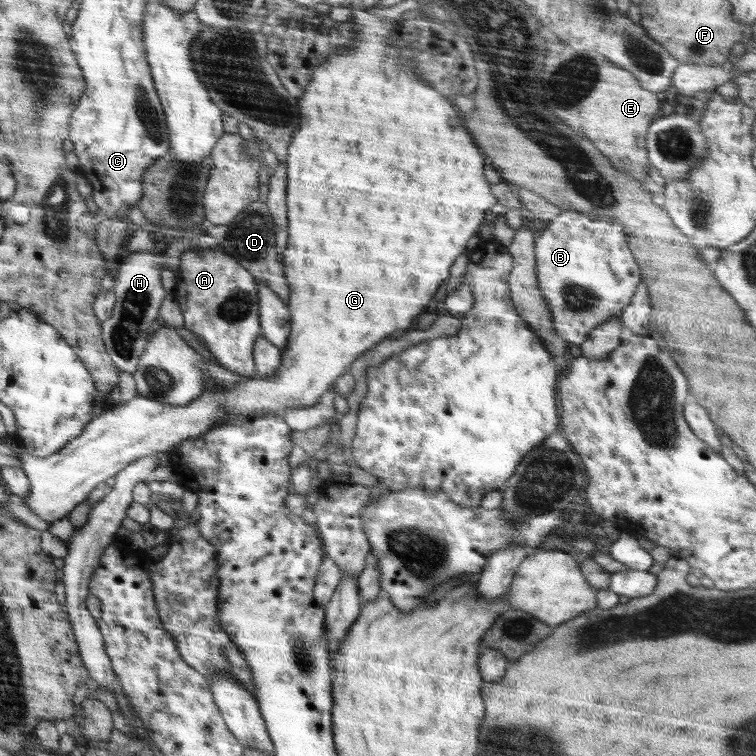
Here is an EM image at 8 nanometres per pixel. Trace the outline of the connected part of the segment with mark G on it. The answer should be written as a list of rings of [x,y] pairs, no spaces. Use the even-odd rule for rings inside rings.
[[[356,9],[353,11],[354,30],[349,33],[350,42],[343,48],[343,52],[338,55],[330,55],[324,63],[320,63],[316,70],[312,70],[312,77],[306,85],[306,90],[302,96],[298,98],[300,108],[300,124],[298,129],[294,131],[291,138],[291,144],[288,146],[288,154],[286,157],[286,176],[287,176],[287,212],[288,212],[288,248],[284,250],[283,264],[284,276],[288,287],[290,287],[290,297],[287,302],[291,316],[291,330],[288,336],[287,348],[281,351],[282,365],[276,376],[259,378],[254,377],[248,381],[237,383],[232,387],[225,388],[214,395],[201,395],[188,404],[188,406],[164,406],[160,402],[148,400],[142,395],[136,395],[130,401],[117,406],[109,407],[100,417],[93,420],[80,433],[80,436],[72,439],[60,452],[54,453],[47,457],[35,457],[28,453],[18,455],[23,471],[28,477],[30,491],[29,496],[24,498],[24,502],[28,505],[32,513],[36,517],[46,519],[46,522],[52,523],[69,516],[74,507],[81,502],[87,500],[91,491],[96,486],[108,478],[118,474],[128,463],[140,459],[148,454],[169,452],[178,448],[182,441],[200,437],[202,433],[206,433],[208,429],[212,429],[221,420],[227,420],[229,416],[237,416],[237,418],[245,418],[245,420],[253,420],[259,414],[267,414],[267,412],[281,413],[285,408],[303,408],[304,406],[312,406],[320,400],[320,397],[333,387],[335,381],[348,372],[349,367],[354,360],[361,356],[363,352],[369,350],[380,340],[384,340],[386,336],[395,336],[410,328],[412,324],[412,316],[418,318],[422,313],[422,308],[428,308],[428,300],[432,298],[432,294],[438,290],[438,286],[448,278],[448,268],[454,264],[454,260],[464,252],[466,242],[476,234],[476,230],[480,228],[480,224],[484,221],[486,210],[492,208],[499,200],[490,191],[490,183],[484,178],[484,158],[486,156],[481,152],[475,144],[472,135],[466,130],[463,117],[460,118],[461,112],[454,110],[454,106],[434,88],[428,86],[428,82],[422,80],[422,76],[416,78],[414,66],[410,66],[406,60],[404,64],[400,62],[400,70],[398,70],[398,56],[400,52],[390,47],[390,42],[394,40],[392,36],[396,36],[399,21],[401,18],[385,18],[368,13],[366,10]]]

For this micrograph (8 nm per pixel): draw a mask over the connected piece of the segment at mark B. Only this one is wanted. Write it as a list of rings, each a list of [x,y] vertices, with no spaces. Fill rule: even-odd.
[[[563,210],[537,234],[534,252],[538,288],[548,301],[548,309],[552,313],[552,325],[556,333],[570,345],[582,345],[596,326],[608,322],[608,318],[621,314],[638,290],[640,272],[632,258],[632,252],[628,250],[628,244],[624,246],[624,230],[620,228],[620,224],[590,220],[586,214],[576,210]]]

